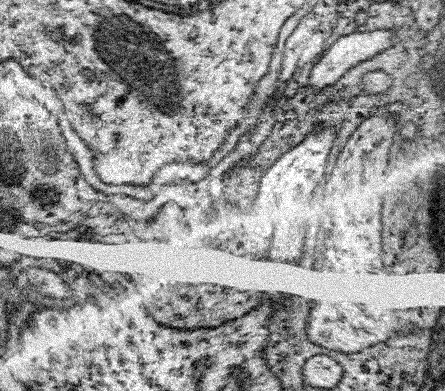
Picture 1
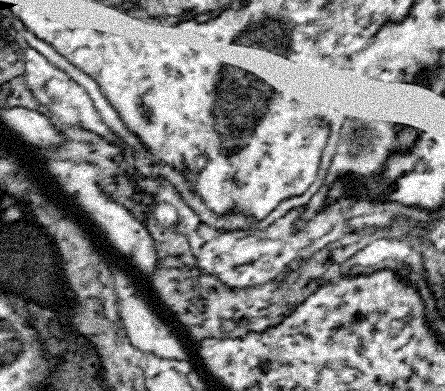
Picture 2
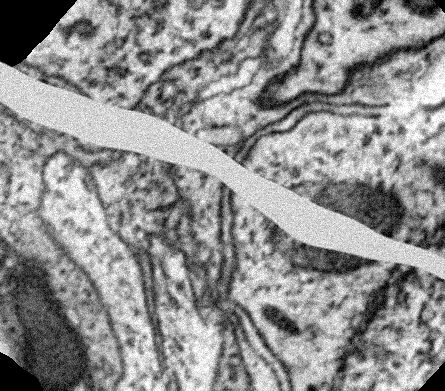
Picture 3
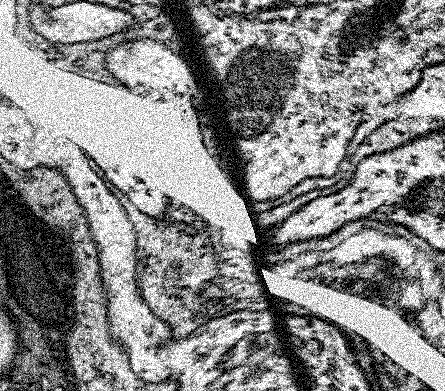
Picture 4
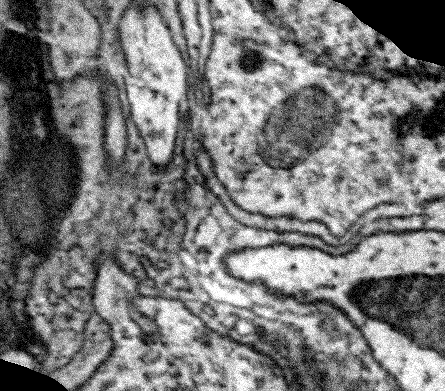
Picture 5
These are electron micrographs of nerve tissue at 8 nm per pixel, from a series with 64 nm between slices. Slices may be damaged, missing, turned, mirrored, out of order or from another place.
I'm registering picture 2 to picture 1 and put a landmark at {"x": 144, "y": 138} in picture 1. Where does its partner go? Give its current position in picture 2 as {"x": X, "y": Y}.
{"x": 263, "y": 160}

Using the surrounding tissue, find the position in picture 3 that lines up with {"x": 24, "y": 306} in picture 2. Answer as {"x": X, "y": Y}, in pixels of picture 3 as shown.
{"x": 10, "y": 333}

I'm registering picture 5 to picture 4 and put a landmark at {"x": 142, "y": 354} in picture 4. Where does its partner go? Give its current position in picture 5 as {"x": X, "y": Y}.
{"x": 100, "y": 288}

